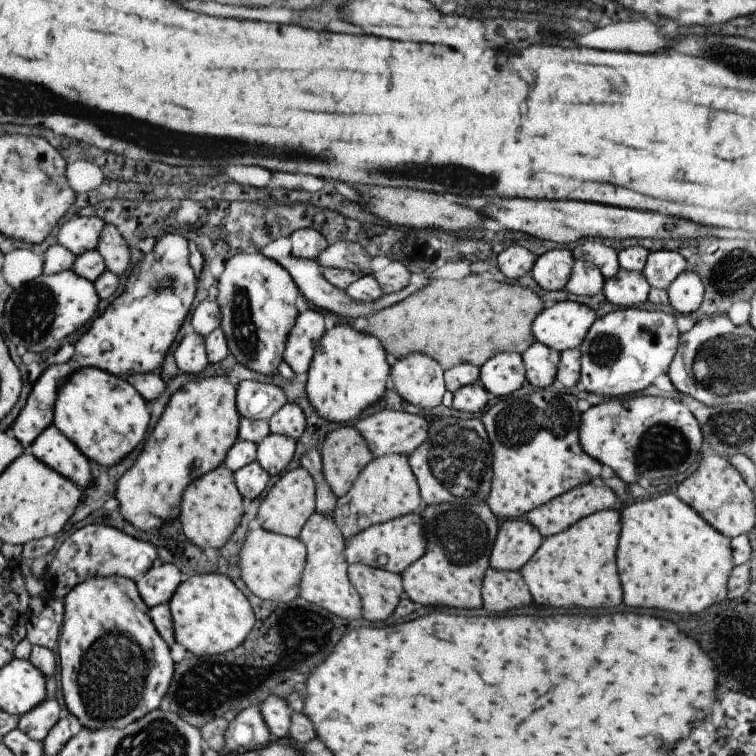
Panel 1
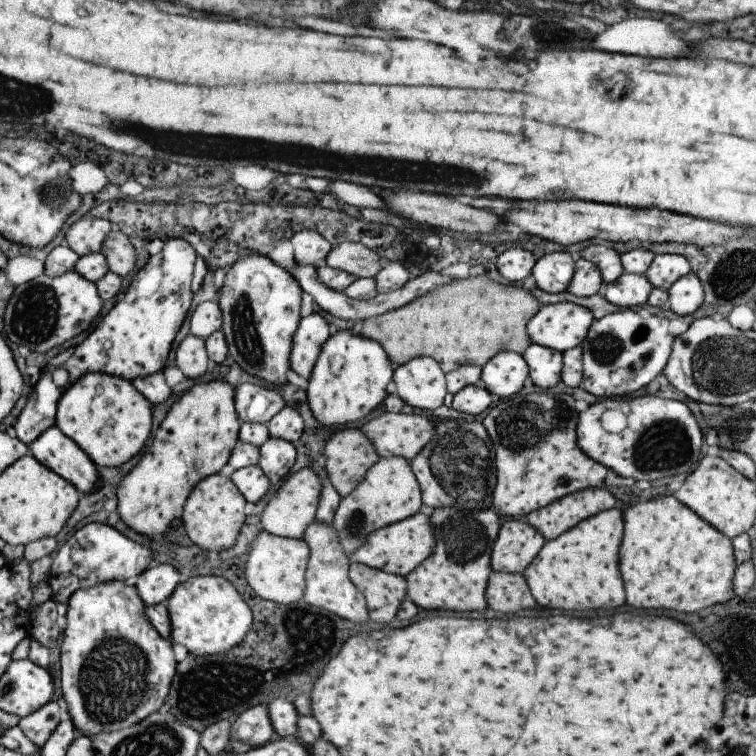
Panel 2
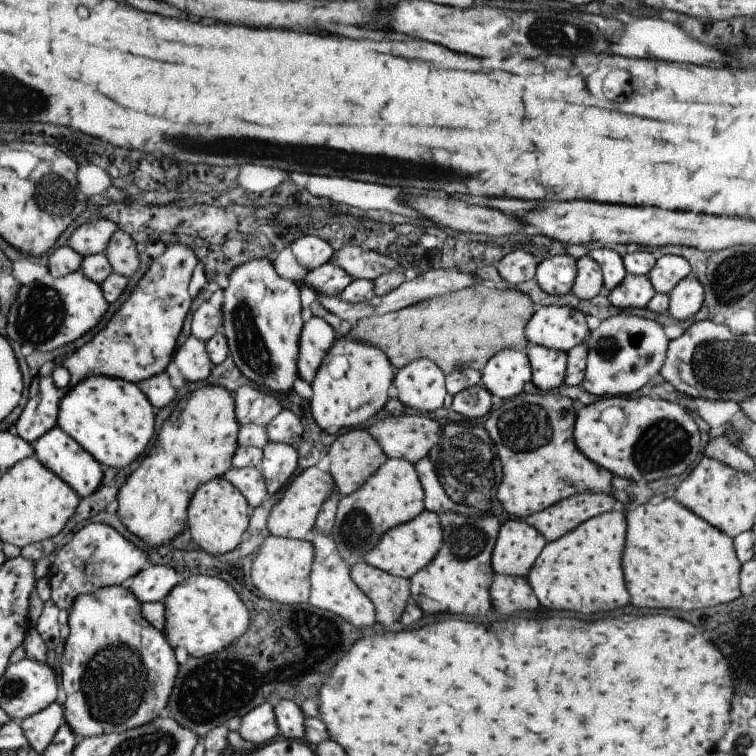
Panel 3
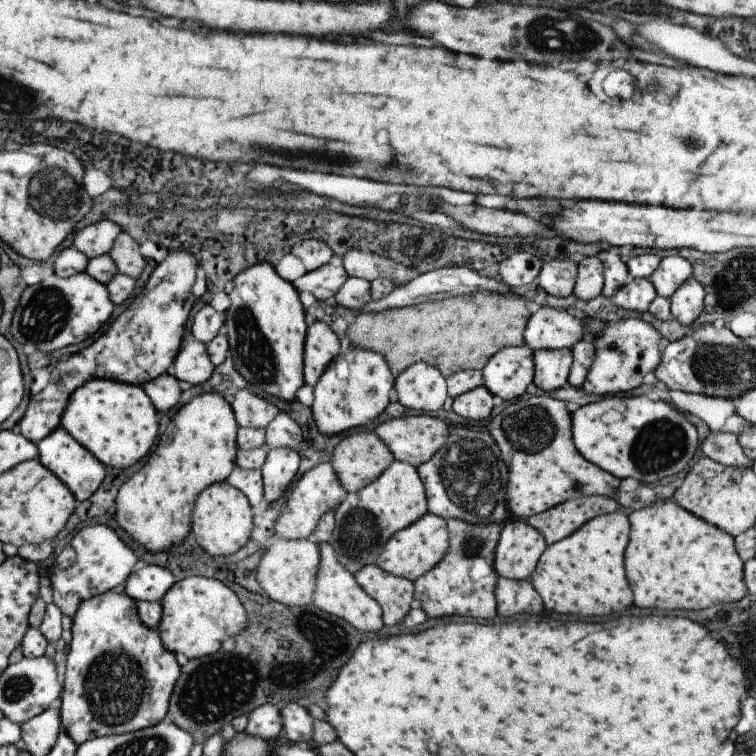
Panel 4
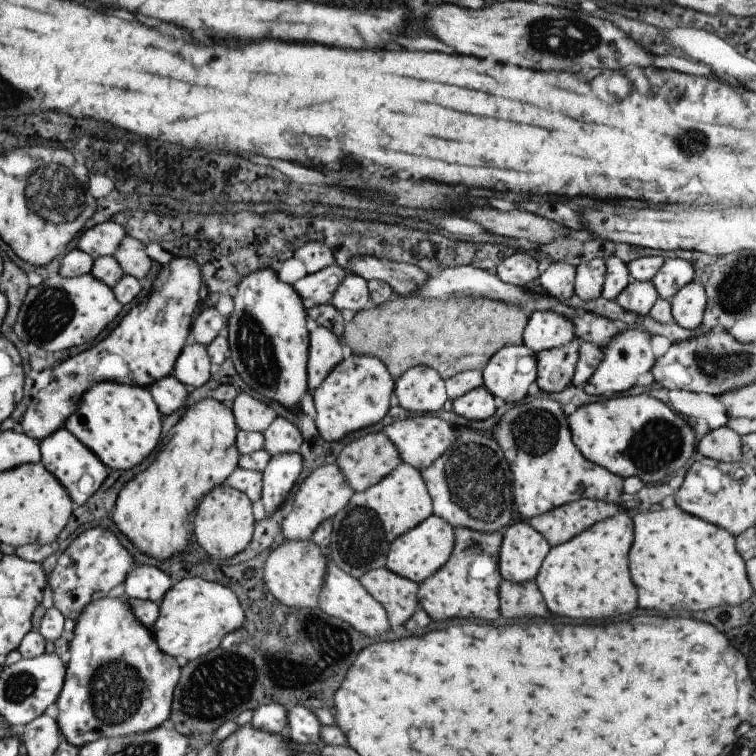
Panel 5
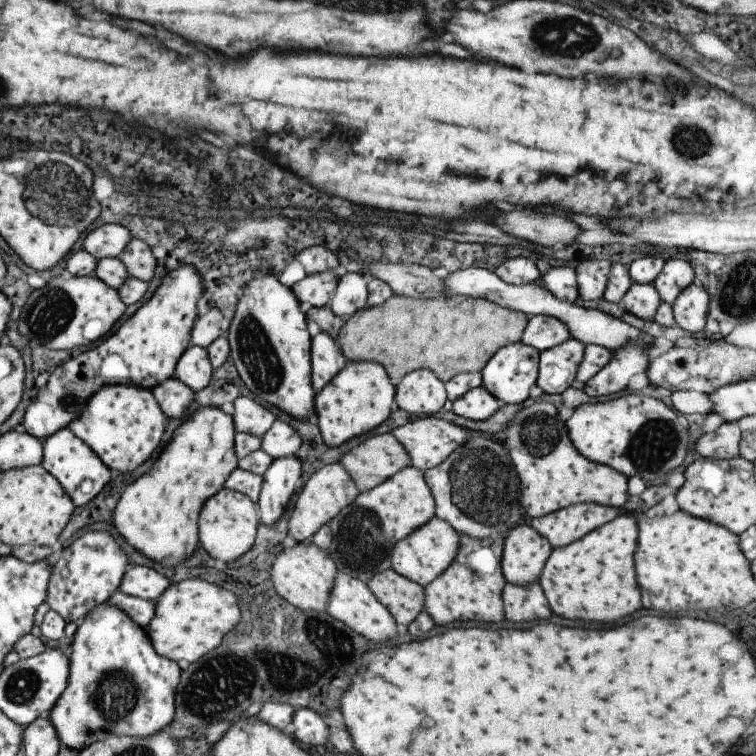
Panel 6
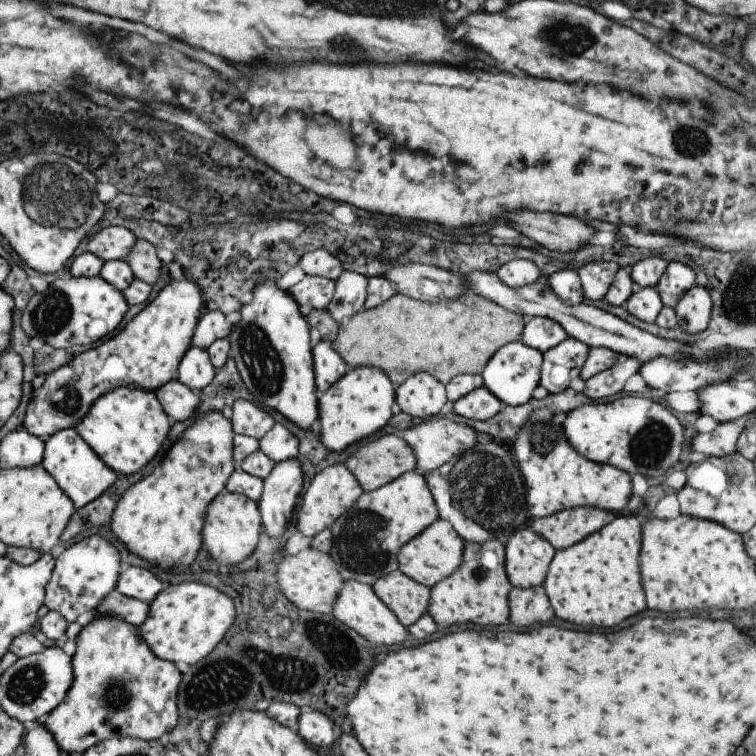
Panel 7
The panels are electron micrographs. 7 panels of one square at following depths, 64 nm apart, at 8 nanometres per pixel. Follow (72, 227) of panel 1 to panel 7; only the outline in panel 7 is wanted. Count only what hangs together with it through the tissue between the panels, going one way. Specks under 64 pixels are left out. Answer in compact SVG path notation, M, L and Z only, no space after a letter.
M108 226L87 240L85 248L102 261L124 260L136 240L135 235L125 227Z

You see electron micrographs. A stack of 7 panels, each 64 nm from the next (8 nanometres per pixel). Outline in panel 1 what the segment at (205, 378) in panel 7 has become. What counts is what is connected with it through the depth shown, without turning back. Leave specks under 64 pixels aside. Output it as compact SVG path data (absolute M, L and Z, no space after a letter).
M189 332L179 340L173 356L179 372L188 375L200 376L200 372L209 363L206 357L204 338L194 332Z

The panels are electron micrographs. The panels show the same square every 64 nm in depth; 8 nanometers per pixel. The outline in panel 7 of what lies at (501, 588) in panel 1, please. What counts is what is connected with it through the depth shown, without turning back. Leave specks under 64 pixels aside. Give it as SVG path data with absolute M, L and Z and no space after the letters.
M542 584L528 589L513 587L508 592L509 622L513 626L547 624L553 618L549 604Z

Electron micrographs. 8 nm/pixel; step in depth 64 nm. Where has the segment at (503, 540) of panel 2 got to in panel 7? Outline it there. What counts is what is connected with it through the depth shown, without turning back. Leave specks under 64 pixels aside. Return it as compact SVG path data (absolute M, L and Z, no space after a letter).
M530 527L515 531L504 544L504 569L509 582L518 589L541 585L554 552Z

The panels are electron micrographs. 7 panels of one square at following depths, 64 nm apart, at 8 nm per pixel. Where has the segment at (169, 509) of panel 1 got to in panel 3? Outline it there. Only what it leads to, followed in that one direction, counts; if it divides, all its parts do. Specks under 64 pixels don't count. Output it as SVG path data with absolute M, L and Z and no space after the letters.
M201 387L188 392L173 402L173 409L163 422L153 446L139 466L125 479L116 494L116 515L121 524L149 546L169 545L169 540L187 528L186 512L196 488L211 479L216 479L232 466L239 424L234 413L231 394L221 387Z

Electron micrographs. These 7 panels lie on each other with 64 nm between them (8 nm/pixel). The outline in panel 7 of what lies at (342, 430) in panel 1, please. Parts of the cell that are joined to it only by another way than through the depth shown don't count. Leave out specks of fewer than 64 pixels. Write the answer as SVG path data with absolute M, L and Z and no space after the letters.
M394 434L381 436L357 448L355 454L348 456L343 464L357 479L363 493L378 489L403 475L404 472L416 470L416 458L412 448L409 448L409 445L399 435Z

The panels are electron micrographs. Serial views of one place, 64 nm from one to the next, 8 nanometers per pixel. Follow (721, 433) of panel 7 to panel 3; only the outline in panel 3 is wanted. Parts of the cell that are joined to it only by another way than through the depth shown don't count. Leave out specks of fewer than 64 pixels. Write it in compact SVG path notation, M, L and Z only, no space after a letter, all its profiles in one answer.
M727 435L709 438L704 447L704 455L744 473L751 473L753 470L754 460L738 446L732 445Z

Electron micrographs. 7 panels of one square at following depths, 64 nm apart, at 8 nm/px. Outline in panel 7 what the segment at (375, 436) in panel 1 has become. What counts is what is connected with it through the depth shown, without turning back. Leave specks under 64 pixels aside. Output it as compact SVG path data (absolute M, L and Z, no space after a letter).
M437 416L404 430L399 436L409 445L409 448L412 448L416 458L416 470L426 474L445 464L452 456L459 456L462 452L473 448L477 439L481 438L482 435L474 431L470 426Z

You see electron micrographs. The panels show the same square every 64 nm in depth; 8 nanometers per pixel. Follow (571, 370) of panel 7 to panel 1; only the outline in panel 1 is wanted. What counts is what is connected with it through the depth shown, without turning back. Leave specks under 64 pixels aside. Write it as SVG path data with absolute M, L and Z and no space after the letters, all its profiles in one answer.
M534 341L520 355L529 384L545 389L553 382L560 352Z

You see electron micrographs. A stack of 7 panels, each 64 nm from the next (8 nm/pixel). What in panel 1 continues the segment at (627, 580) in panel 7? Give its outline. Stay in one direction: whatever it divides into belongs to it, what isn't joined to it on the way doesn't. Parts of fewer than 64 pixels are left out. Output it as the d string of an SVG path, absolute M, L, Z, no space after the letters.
M617 507L594 512L579 519L564 531L556 535L545 537L541 546L533 556L520 568L519 574L529 588L531 600L537 606L551 606L551 608L615 608L621 604L621 586L617 578L615 546L619 536L619 512Z

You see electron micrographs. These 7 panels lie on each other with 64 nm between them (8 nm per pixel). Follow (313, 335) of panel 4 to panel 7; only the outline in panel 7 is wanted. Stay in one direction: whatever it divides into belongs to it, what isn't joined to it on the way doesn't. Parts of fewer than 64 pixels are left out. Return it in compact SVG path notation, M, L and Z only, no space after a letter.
M322 339L311 349L311 354L316 394L320 397L326 388L337 382L349 368L330 343Z

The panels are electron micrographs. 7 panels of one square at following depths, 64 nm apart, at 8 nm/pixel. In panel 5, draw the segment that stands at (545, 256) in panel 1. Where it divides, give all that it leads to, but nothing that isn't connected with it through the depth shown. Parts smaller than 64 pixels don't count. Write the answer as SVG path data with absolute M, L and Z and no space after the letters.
M556 262L550 264L536 281L543 292L563 303L574 294L574 276L574 267Z

